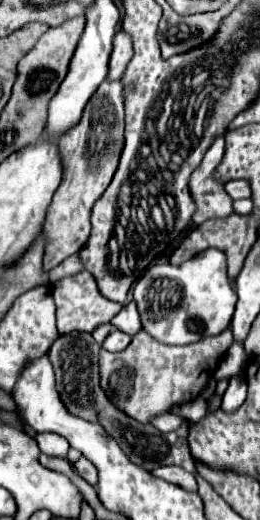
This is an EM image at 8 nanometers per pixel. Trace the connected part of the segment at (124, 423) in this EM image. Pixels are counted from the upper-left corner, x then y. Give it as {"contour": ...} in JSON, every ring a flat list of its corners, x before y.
{"contour":[[73,331,71,335,61,335,53,345,51,351,47,351,49,361,53,363,55,377,57,377,57,391,61,395,61,401,65,403,67,411,83,417,87,421,101,423,121,445,121,449,131,457,133,463,143,465,147,471,153,471,159,465,179,465,189,473,195,473,193,457,187,445,187,429,189,421,183,421,177,431,171,433,159,433,153,425,139,423,131,417,127,417,123,411,119,411,105,395,105,391,99,387,99,349,101,345,91,337,91,333,79,333]]}

